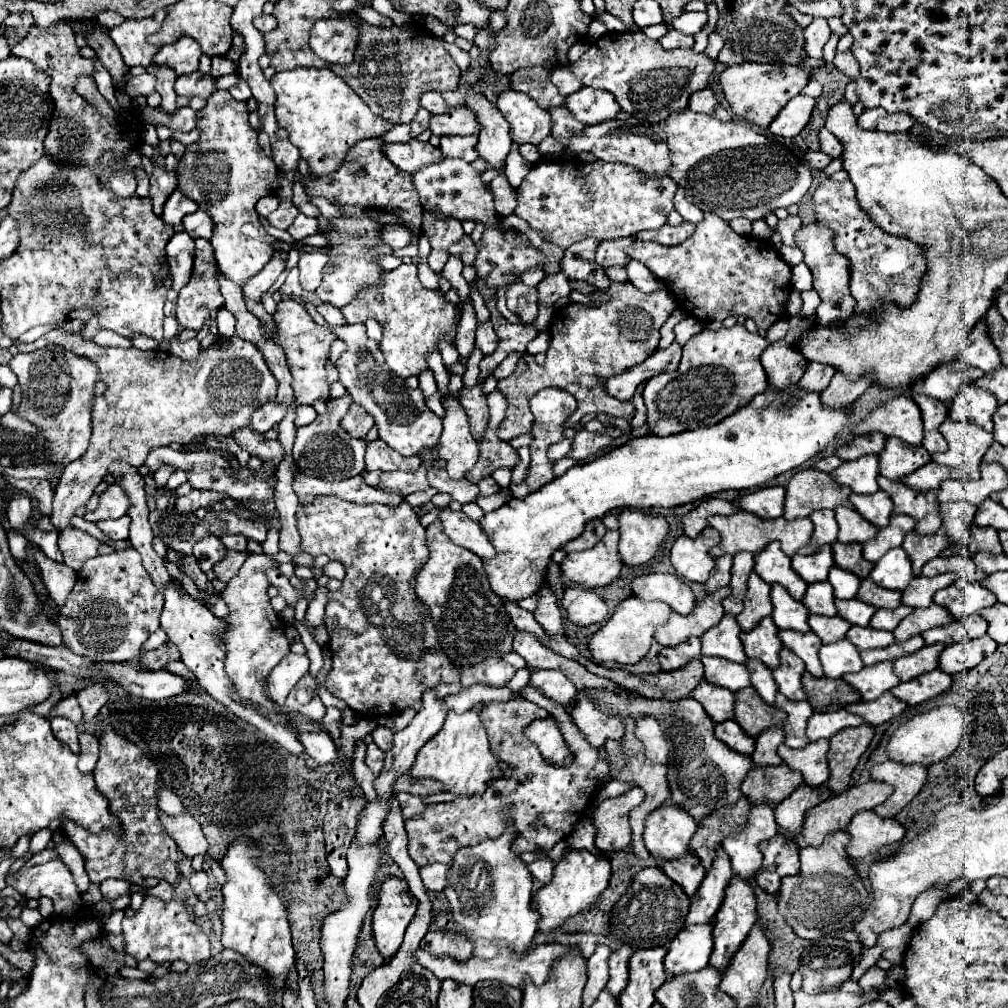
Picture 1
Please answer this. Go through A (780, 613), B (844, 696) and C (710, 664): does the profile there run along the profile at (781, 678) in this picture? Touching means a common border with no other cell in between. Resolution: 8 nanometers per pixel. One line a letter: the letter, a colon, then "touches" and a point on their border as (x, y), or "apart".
A: apart
B: touches (802, 686)
C: apart

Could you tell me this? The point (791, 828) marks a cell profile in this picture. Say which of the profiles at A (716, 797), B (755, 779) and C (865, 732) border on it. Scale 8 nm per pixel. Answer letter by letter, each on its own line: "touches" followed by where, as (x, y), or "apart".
A: apart
B: touches (790, 794)
C: touches (828, 788)

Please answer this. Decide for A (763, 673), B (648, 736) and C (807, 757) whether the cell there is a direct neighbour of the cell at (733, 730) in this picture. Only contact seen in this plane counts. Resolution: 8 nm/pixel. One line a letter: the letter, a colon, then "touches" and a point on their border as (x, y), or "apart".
A: apart
B: apart
C: apart

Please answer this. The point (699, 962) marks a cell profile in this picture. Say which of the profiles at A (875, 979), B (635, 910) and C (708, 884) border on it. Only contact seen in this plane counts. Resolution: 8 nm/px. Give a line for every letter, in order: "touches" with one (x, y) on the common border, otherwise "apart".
A: apart
B: touches (675, 936)
C: touches (699, 923)

